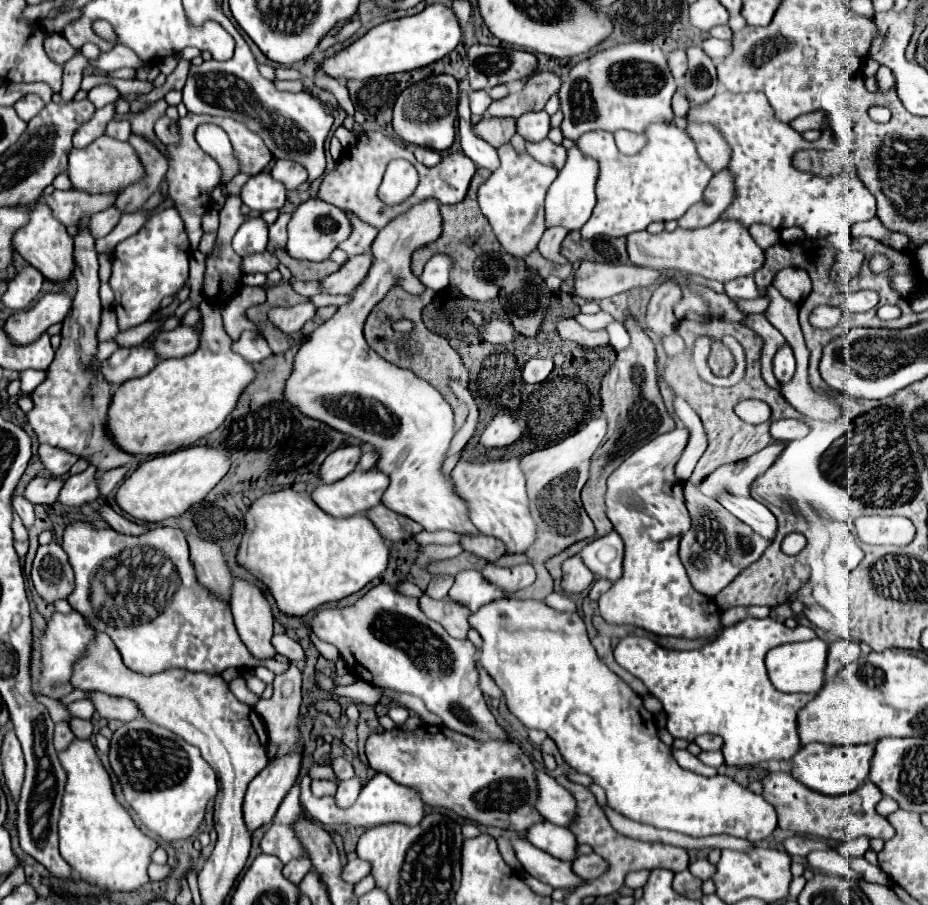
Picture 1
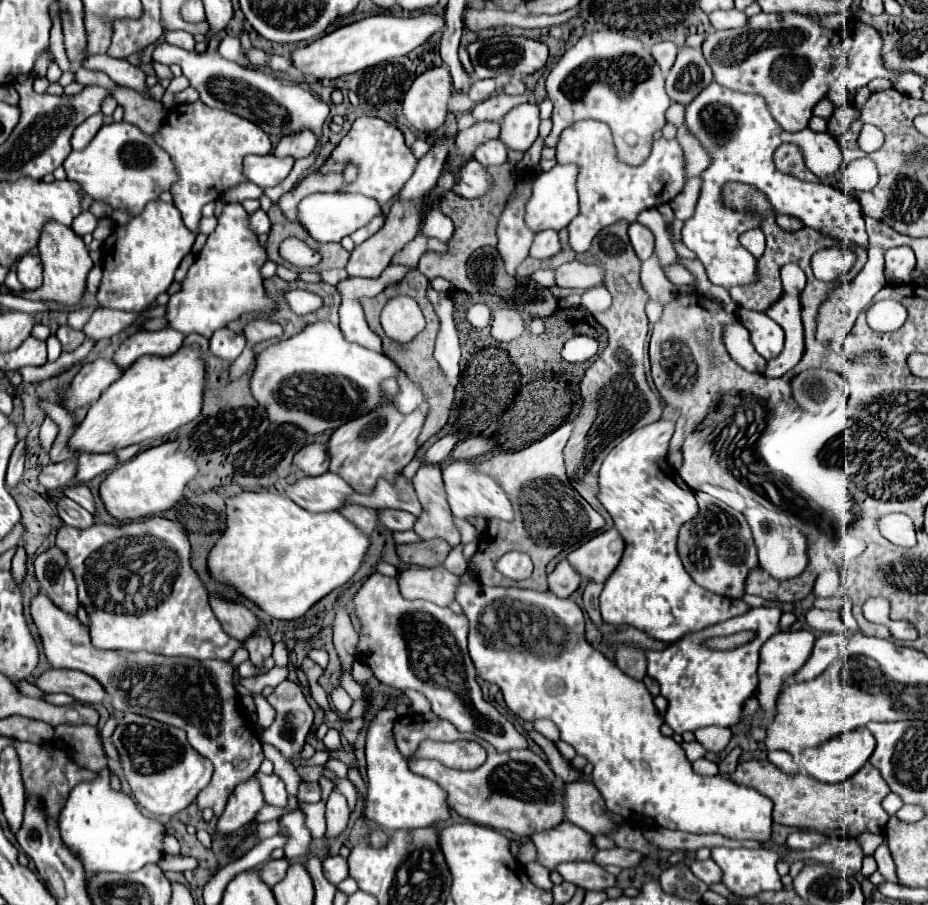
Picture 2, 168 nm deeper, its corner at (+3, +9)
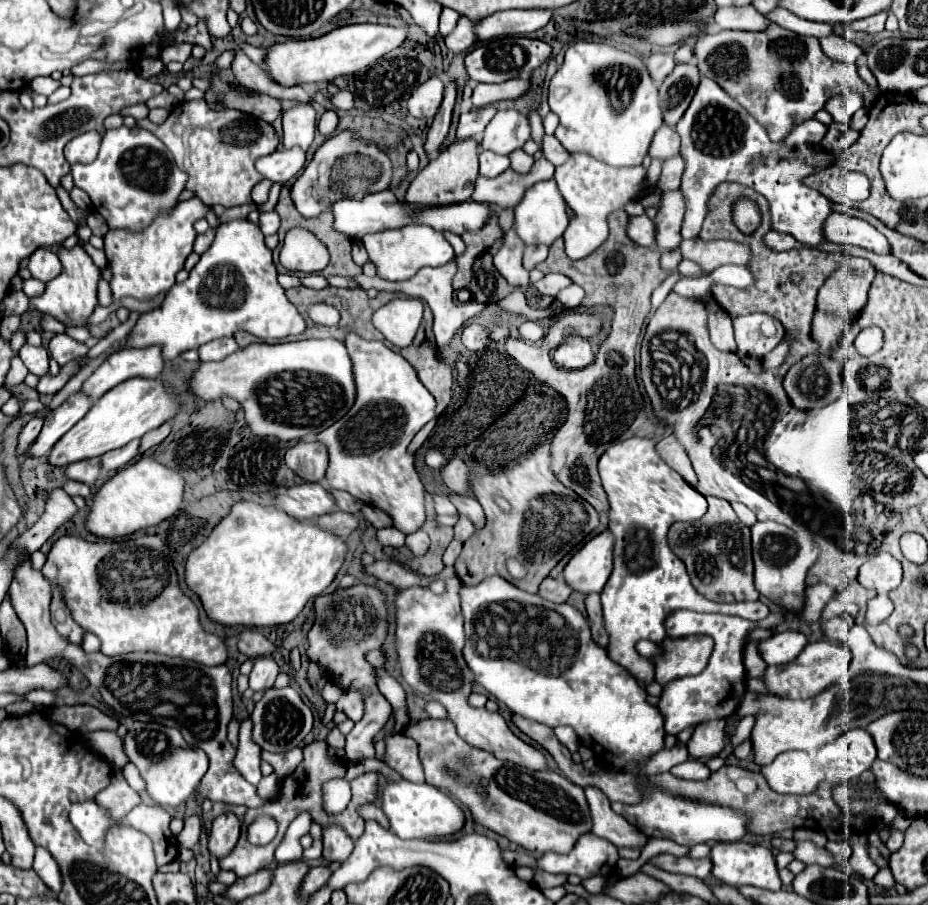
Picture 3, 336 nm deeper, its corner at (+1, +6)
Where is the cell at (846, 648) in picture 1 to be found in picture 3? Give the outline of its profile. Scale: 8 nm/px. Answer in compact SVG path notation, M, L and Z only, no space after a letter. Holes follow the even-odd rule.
M811 642L803 648L803 654L791 662L791 666L779 666L775 670L773 666L767 666L763 680L771 694L775 696L789 696L789 698L811 698L831 686L843 672L847 672L851 666L851 650L845 644L839 642Z

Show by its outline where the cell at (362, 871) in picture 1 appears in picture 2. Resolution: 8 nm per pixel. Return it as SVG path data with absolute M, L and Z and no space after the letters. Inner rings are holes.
M341 855L327 857L323 861L323 867L325 867L325 877L329 879L329 883L339 885L343 879L347 879L347 859L343 859Z

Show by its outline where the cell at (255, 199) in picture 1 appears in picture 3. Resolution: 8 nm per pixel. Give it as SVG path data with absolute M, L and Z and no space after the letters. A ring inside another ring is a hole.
M297 146L291 150L279 148L273 154L263 156L255 162L255 168L263 178L279 184L287 184L293 176L297 176L297 172L301 172L303 166L305 166L305 152L299 150Z

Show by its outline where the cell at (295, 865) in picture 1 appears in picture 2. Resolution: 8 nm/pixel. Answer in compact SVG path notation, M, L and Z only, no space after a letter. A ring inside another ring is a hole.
M271 859L267 861L261 869L259 869L259 875L261 875L261 881L269 887L273 887L275 883L279 883L285 873L287 873L287 867L289 867L289 861L287 859Z

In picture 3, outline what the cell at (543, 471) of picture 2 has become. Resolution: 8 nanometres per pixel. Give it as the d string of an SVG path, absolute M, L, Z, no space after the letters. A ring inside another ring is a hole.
M549 446L537 448L527 460L509 466L503 472L471 476L469 486L477 502L483 506L487 522L483 530L475 532L463 544L463 550L455 562L455 572L467 586L479 584L485 578L497 574L515 584L517 588L537 594L539 584L543 582L543 578L549 576L555 564L575 546L579 546L599 526L597 510L591 508L585 500L581 500L573 490L569 490L555 478L551 470ZM495 494L509 500L509 514L501 512L499 506L493 502ZM507 558L523 558L523 562L527 562L529 568L527 578L511 578L505 568Z

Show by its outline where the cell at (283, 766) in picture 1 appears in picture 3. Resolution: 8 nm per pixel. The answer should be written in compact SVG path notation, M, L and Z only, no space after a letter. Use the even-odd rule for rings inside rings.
M233 812L217 816L209 832L209 852L217 858L227 856L233 850L239 834L241 834L241 820Z

